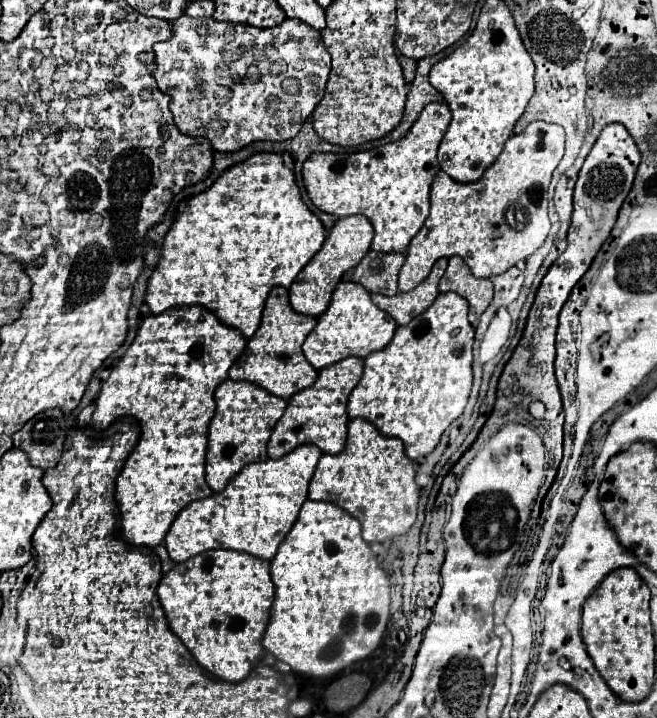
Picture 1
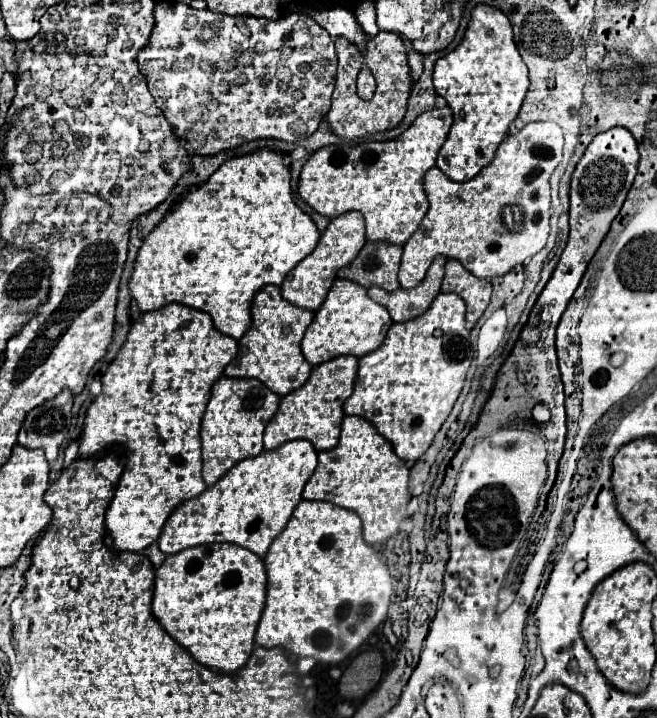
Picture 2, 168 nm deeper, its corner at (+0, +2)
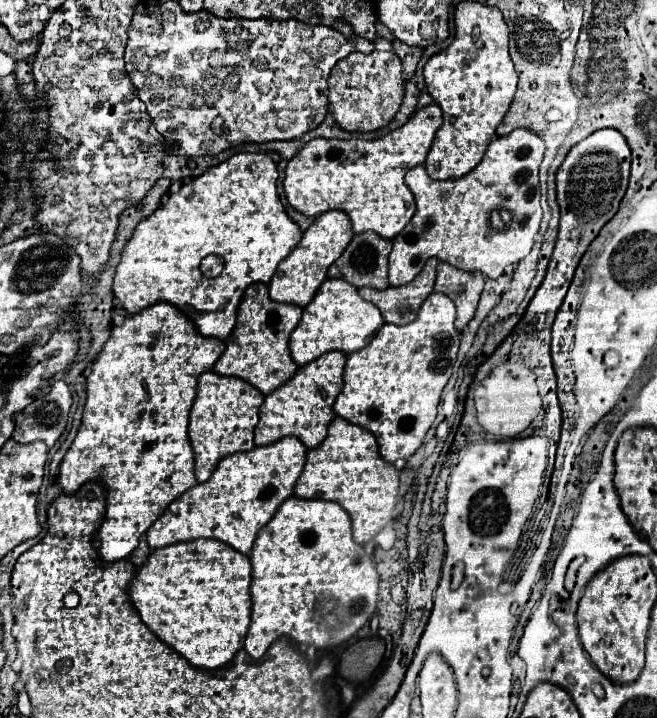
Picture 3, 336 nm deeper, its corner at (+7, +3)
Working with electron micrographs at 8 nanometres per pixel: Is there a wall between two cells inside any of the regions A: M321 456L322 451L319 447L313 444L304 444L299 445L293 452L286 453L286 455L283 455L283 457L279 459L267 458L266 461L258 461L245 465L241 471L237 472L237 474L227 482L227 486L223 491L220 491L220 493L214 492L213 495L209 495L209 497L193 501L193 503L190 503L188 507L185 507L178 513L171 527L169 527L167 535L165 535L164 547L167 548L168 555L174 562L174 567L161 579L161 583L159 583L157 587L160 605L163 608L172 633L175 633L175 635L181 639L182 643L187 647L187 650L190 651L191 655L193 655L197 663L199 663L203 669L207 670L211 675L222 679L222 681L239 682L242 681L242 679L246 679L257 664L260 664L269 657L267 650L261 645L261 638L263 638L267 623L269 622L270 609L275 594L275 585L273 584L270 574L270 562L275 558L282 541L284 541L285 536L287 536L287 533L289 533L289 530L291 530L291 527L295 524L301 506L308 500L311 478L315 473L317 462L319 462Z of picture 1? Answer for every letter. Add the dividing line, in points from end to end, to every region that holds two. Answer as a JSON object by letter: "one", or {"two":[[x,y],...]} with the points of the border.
{"A":{"two":[[269,562],[248,552],[231,548],[214,548],[203,550],[174,564]]}}

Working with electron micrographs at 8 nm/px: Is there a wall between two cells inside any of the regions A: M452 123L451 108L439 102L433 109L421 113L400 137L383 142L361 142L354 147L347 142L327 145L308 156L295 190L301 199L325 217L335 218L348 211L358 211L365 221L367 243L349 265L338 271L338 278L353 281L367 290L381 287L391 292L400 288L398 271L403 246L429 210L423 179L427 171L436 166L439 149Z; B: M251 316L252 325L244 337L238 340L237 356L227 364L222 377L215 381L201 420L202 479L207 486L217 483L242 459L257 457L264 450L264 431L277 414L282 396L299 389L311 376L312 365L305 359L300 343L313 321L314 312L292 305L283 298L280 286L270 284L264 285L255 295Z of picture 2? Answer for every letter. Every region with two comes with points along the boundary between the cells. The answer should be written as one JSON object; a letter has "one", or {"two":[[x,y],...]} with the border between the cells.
{"A":{"two":[[367,240],[381,240],[402,246]]},"B":{"two":[[224,374],[234,377],[256,378],[281,396]]}}

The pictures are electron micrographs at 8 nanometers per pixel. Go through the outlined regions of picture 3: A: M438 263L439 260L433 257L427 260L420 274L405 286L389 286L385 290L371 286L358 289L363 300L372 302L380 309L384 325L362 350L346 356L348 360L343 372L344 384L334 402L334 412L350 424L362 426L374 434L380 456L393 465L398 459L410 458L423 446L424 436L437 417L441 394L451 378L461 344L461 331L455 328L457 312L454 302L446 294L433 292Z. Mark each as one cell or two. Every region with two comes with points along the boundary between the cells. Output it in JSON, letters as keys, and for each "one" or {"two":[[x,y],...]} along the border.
{"A":{"two":[[432,290],[421,303],[412,321],[401,325],[384,323]]}}

